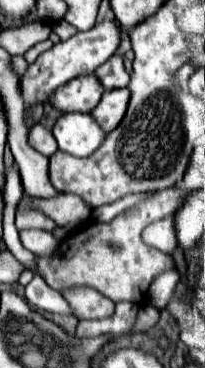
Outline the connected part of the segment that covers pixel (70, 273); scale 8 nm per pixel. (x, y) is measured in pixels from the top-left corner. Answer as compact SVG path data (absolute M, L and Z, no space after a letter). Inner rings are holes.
M165 189L125 209L109 223L87 223L87 227L79 229L75 237L67 237L67 241L61 241L59 249L51 257L37 257L39 273L43 275L47 285L59 293L73 287L91 287L109 297L113 303L145 297L155 275L171 269L173 261L169 255L147 245L141 233L147 225L171 217L183 205L183 199L183 189ZM109 243L115 243L115 249L111 249Z

